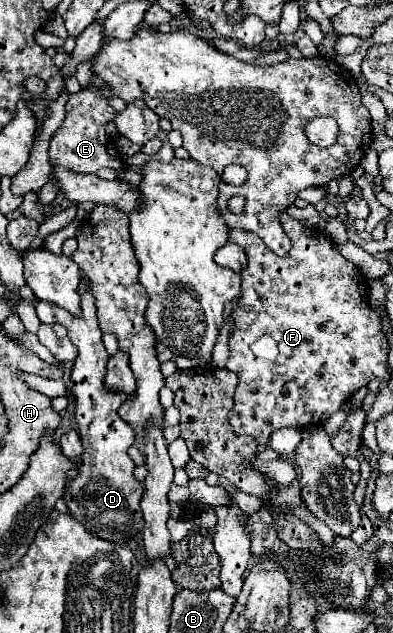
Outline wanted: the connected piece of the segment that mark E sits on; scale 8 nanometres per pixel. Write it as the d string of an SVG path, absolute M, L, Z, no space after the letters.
M93 74L89 88L81 88L77 94L69 94L67 100L67 114L63 124L53 132L51 142L49 142L49 164L63 166L65 170L71 172L81 172L81 174L93 174L99 168L115 168L115 170L125 170L123 158L119 158L117 152L109 152L109 136L105 132L105 124L111 122L117 112L109 104L111 98L111 88L97 76Z

